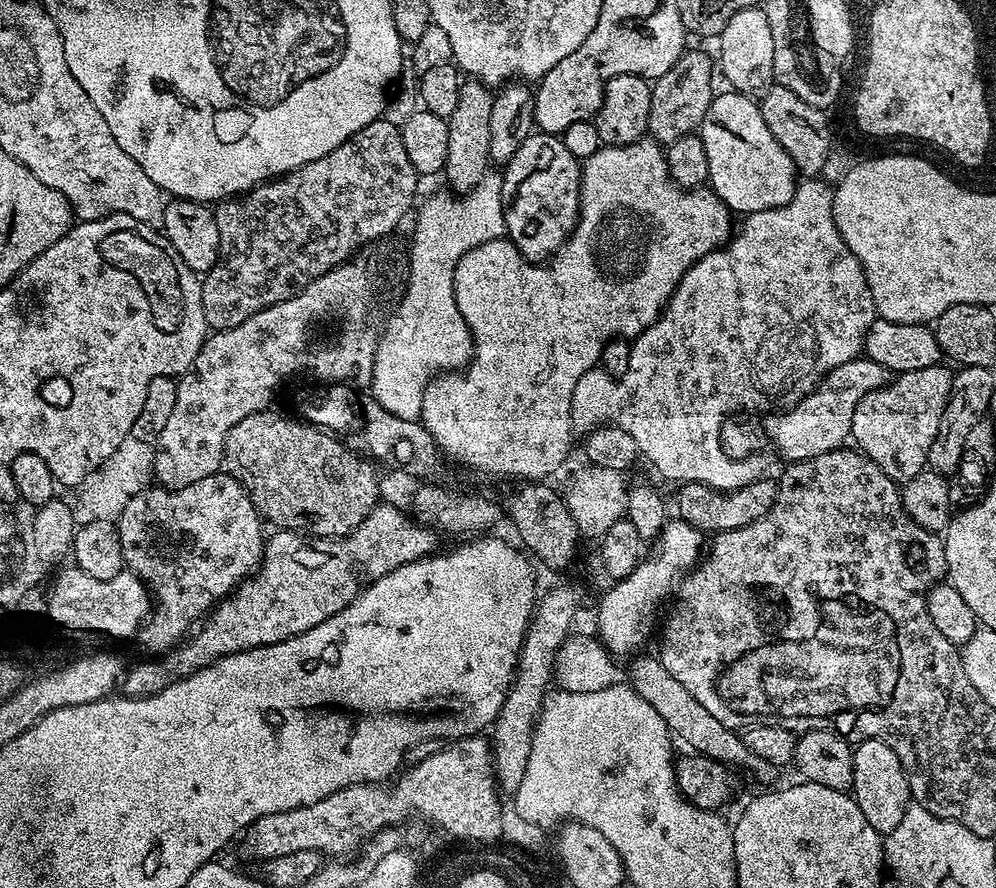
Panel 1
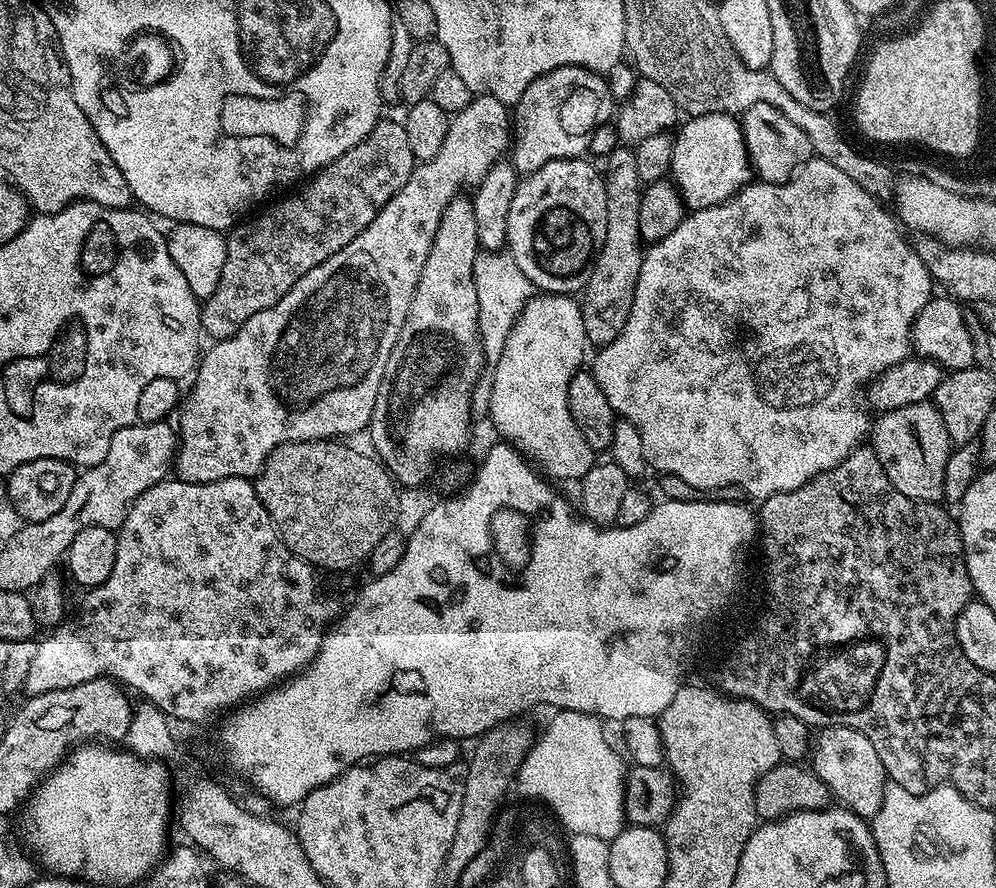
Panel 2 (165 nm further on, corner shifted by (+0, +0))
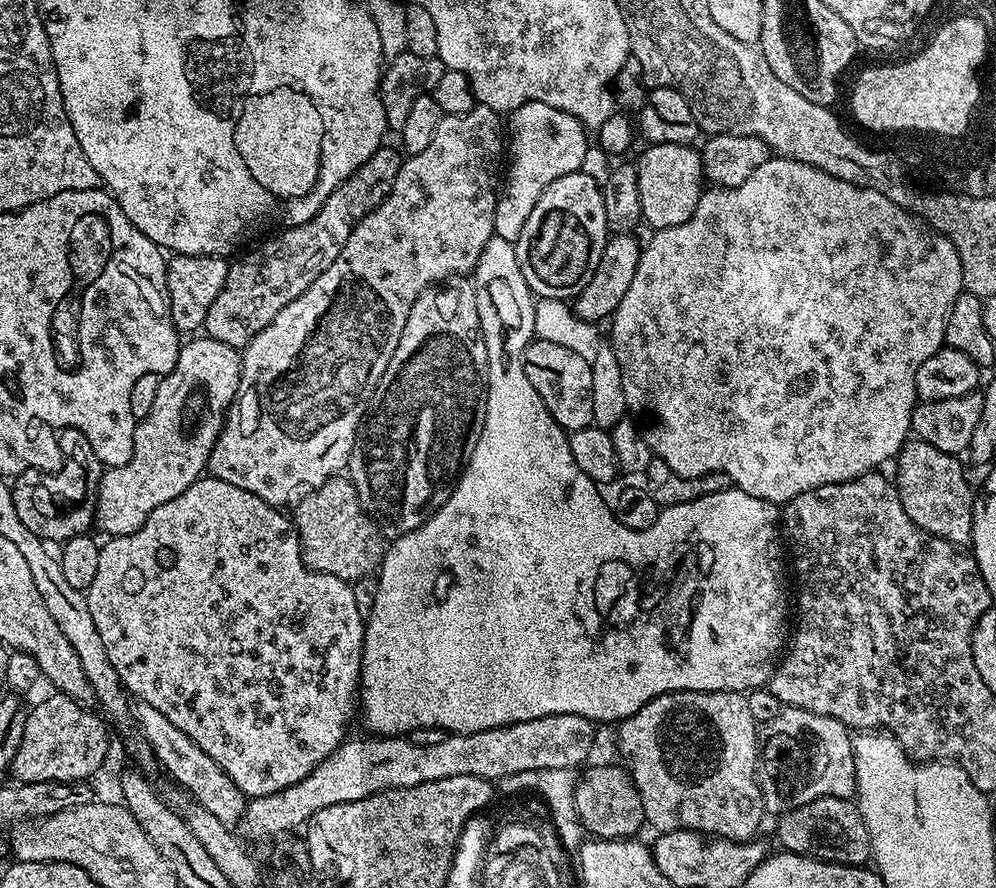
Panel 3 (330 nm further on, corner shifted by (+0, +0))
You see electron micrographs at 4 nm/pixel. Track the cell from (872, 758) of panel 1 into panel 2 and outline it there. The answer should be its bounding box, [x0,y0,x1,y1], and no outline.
[810,728,890,818]

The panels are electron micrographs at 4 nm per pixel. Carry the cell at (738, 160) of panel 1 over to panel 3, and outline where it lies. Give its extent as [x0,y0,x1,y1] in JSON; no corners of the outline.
[636,144,706,230]

